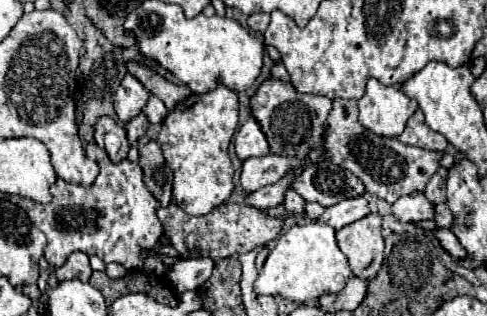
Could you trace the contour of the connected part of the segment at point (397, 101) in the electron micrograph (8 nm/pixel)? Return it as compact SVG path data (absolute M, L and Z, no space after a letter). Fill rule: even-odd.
M369 79L365 95L359 99L359 123L379 137L399 137L407 119L417 111L417 107L417 101L409 99L401 89L385 87L377 79Z

